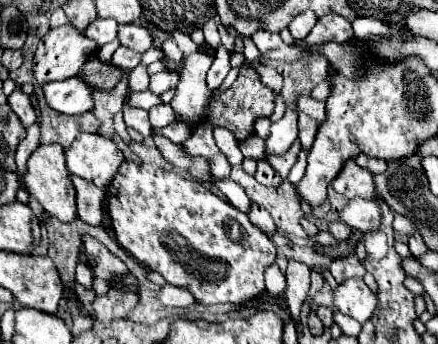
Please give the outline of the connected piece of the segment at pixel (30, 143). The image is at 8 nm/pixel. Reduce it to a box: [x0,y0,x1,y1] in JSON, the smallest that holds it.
[16,124,38,190]

